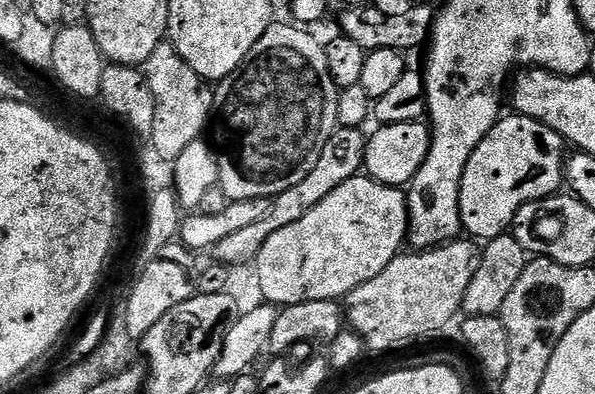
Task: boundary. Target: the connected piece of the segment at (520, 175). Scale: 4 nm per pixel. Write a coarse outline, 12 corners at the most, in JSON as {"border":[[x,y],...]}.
{"border":[[516,113],[463,169],[462,228],[488,241],[562,190],[565,138]]}

